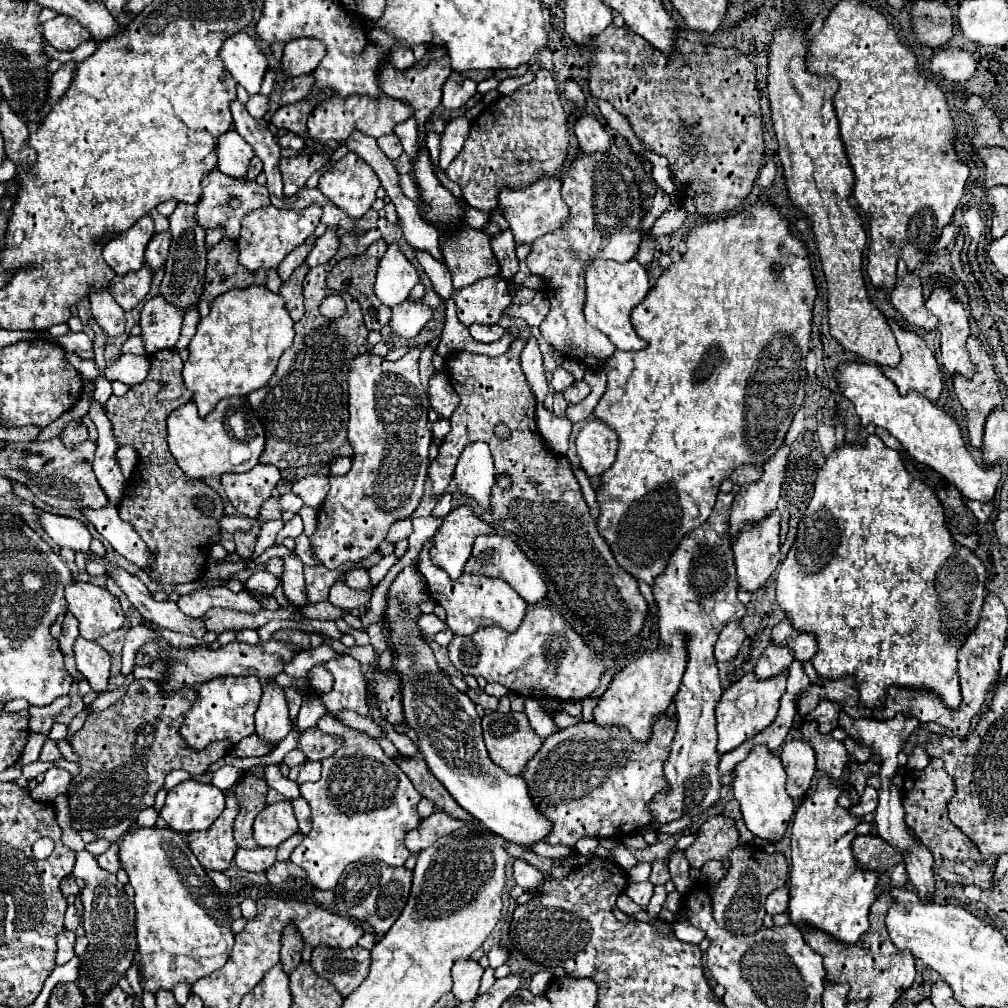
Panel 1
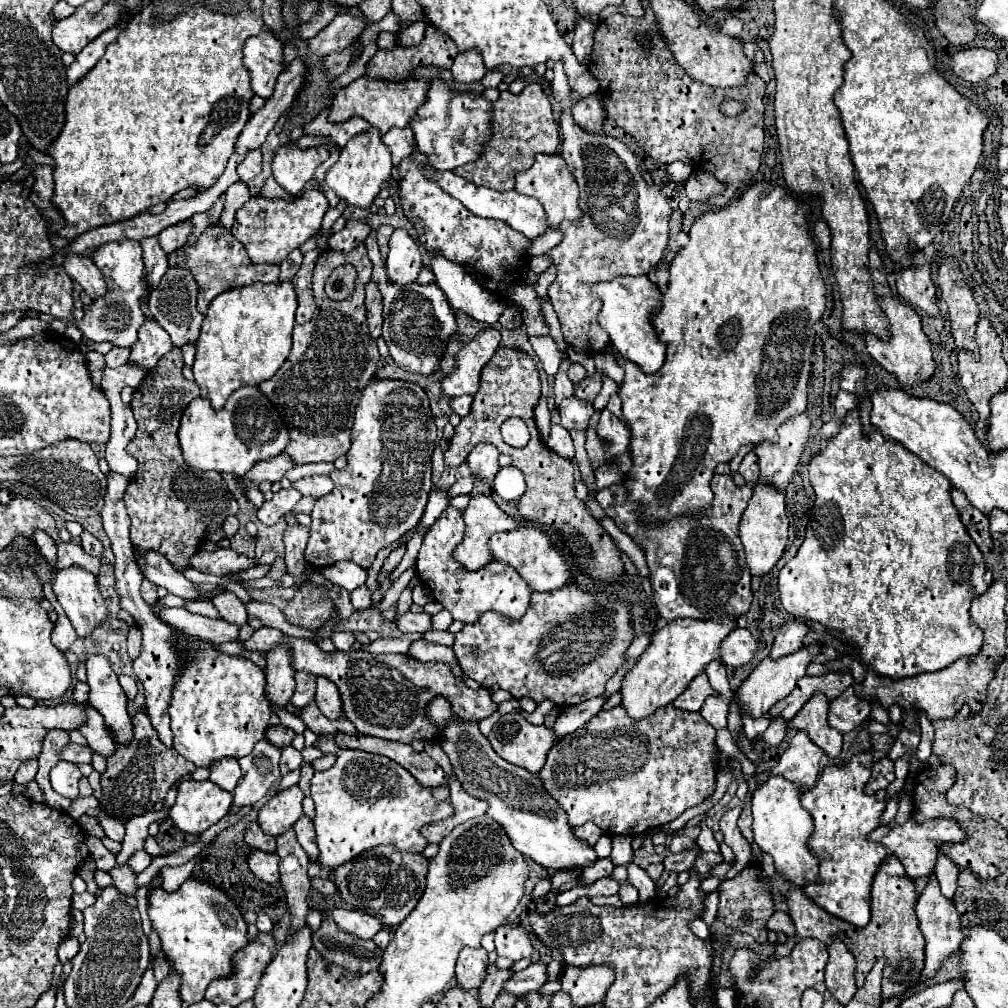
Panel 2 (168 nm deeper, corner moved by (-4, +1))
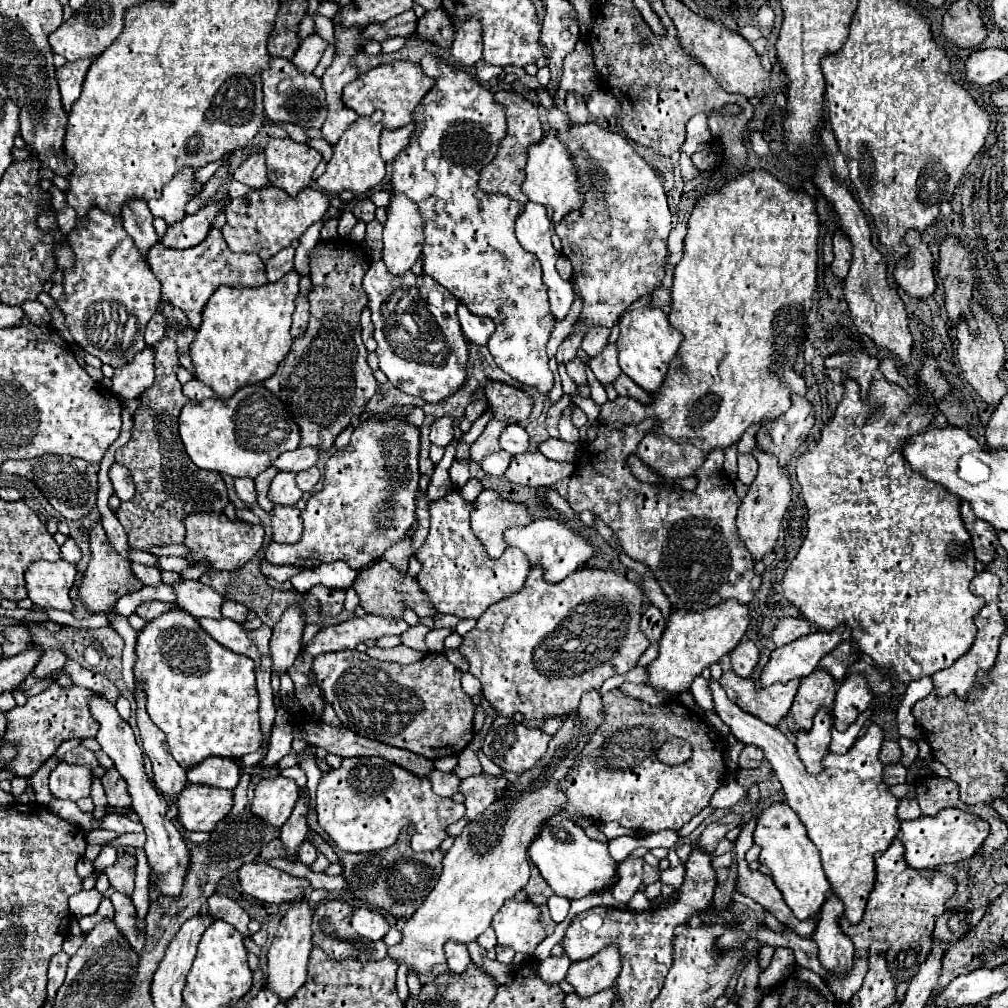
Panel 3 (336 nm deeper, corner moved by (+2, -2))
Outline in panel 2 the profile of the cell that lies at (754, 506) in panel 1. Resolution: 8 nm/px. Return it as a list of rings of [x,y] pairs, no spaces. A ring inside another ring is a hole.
[[[799,414],[779,426],[779,442],[763,442],[755,448],[759,456],[759,480],[757,484],[769,484],[777,492],[783,492],[799,464],[801,452],[809,438],[811,422],[807,414]]]

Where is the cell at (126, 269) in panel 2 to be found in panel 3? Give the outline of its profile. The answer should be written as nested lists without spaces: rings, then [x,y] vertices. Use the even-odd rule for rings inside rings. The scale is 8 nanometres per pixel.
[[[93,207],[93,211],[85,215],[83,223],[79,223],[67,239],[69,245],[73,245],[75,263],[69,271],[65,271],[65,299],[57,299],[55,303],[65,313],[65,325],[69,327],[75,343],[79,343],[87,353],[101,359],[101,363],[111,367],[123,367],[125,363],[131,363],[133,357],[147,347],[143,333],[149,319],[159,311],[161,281],[153,275],[147,259],[141,259],[141,251],[133,247],[133,239],[125,235],[119,215],[109,215]]]

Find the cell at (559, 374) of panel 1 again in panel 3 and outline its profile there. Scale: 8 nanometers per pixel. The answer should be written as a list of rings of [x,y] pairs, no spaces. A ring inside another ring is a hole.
[[[575,357],[567,363],[567,373],[569,377],[577,383],[577,385],[585,385],[587,383],[587,373],[585,373],[585,367],[587,367],[587,361]]]

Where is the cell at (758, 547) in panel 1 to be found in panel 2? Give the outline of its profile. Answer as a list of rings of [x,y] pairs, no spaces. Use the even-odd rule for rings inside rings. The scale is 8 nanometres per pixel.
[[[761,484],[753,488],[753,498],[749,500],[749,506],[745,508],[741,524],[739,524],[739,538],[745,546],[747,568],[751,576],[765,576],[779,562],[787,544],[787,528],[789,528],[789,520],[785,516],[783,494],[777,492],[775,488],[761,486]]]

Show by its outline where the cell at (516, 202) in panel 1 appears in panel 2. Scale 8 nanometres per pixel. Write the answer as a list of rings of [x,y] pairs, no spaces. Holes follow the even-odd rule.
[[[539,154],[539,156],[535,156],[535,164],[527,172],[521,172],[519,176],[515,176],[515,192],[537,198],[543,204],[549,228],[557,228],[563,220],[575,222],[583,216],[581,208],[577,206],[577,198],[579,198],[577,182],[571,176],[571,172],[567,170],[567,164],[565,164],[563,156],[559,156],[559,154],[553,154],[553,156]]]

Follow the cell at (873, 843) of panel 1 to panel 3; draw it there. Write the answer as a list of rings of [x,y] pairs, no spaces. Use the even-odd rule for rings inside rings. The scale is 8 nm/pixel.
[[[941,809],[933,817],[919,817],[915,821],[901,821],[897,837],[905,845],[905,859],[913,869],[933,869],[943,863],[957,863],[971,857],[989,835],[989,823],[977,815],[961,809]]]

